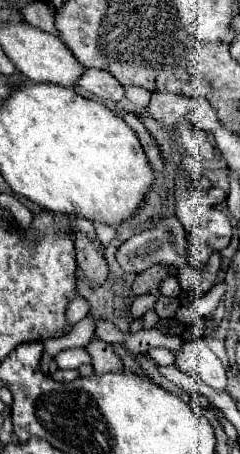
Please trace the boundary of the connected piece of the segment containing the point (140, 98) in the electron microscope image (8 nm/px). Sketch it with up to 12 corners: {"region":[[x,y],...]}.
{"region":[[125,88],[127,100],[137,110],[149,104],[149,92],[141,88]]}

